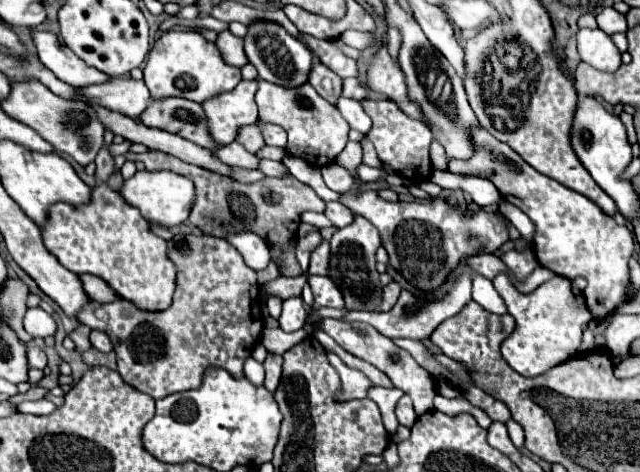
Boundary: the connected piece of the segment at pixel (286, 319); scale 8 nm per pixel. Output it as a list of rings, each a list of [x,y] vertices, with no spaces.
[[[288,297],[282,305],[282,315],[278,319],[280,329],[296,331],[304,327],[304,321],[306,321],[306,309],[302,303],[302,297]]]

